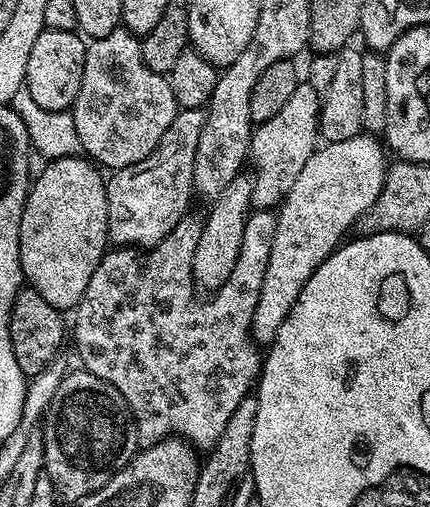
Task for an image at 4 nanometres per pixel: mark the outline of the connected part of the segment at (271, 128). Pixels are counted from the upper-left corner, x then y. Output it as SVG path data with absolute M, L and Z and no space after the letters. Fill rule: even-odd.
M299 83L288 103L284 103L284 108L253 130L249 156L252 163L254 159L252 205L255 210L273 210L288 195L288 191L292 191L296 175L300 175L304 163L308 163L315 149L319 148L318 113L321 109L322 98L316 89L308 83Z

